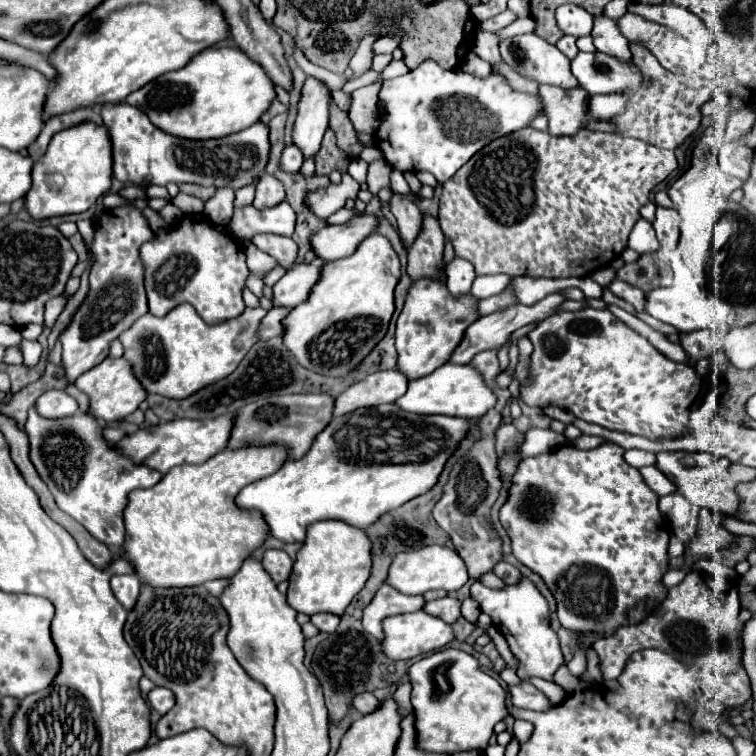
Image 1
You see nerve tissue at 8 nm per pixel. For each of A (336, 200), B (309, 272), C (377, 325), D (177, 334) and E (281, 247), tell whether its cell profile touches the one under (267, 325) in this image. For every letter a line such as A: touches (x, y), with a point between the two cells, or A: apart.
A: apart
B: touches (282, 307)
C: touches (281, 321)
D: touches (258, 325)
E: apart

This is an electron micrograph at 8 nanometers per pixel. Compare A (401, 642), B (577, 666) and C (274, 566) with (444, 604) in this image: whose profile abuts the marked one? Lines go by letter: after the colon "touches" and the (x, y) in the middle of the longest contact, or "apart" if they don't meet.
A: touches (436, 616)
B: apart
C: apart

